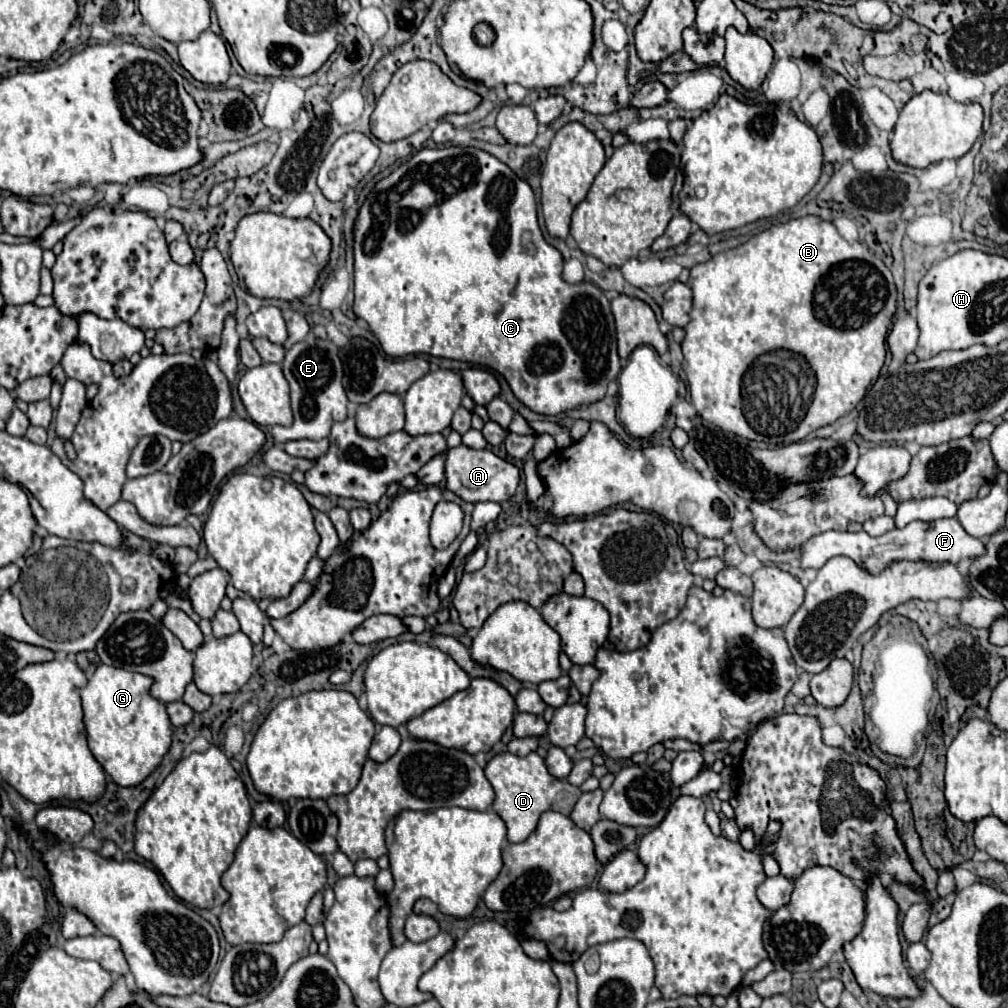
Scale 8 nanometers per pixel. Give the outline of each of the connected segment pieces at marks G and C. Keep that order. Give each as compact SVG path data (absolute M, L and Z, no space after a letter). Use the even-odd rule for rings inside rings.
M99 664L81 690L89 750L119 786L141 784L159 766L171 746L171 722L165 704L149 696L151 684L149 676Z
M461 146L423 148L417 154L413 154L407 162L403 162L397 170L393 170L389 176L379 180L375 188L369 192L369 196L365 198L363 206L359 208L359 214L353 226L353 252L355 252L353 312L357 318L363 318L369 324L371 332L377 336L387 356L401 358L409 354L431 354L431 356L453 358L453 360L463 360L463 362L493 368L501 376L505 376L505 380L509 380L513 394L527 408L539 414L561 414L577 406L601 400L605 396L607 384L615 380L617 374L621 372L621 358L617 356L615 318L611 312L609 298L593 282L567 284L561 278L563 256L555 246L547 244L541 234L541 228L537 222L537 202L535 202L535 194L531 186L525 180L517 178L517 174L507 164L499 162L495 156L479 148L461 148ZM569 324L573 324L573 346L571 346L571 338L567 332Z

